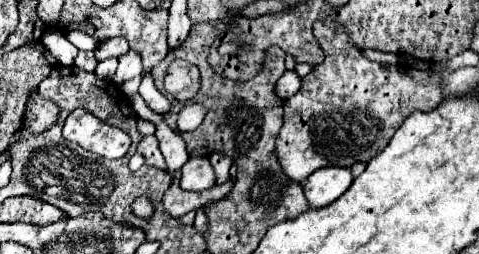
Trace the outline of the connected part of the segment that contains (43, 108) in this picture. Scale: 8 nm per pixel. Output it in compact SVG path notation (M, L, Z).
M31 90L27 106L25 106L21 138L29 138L29 136L49 130L51 126L57 124L57 118L59 118L57 104L53 100L41 98L41 94L37 90Z

